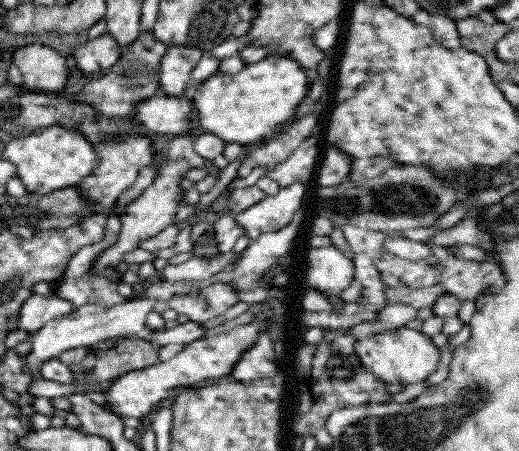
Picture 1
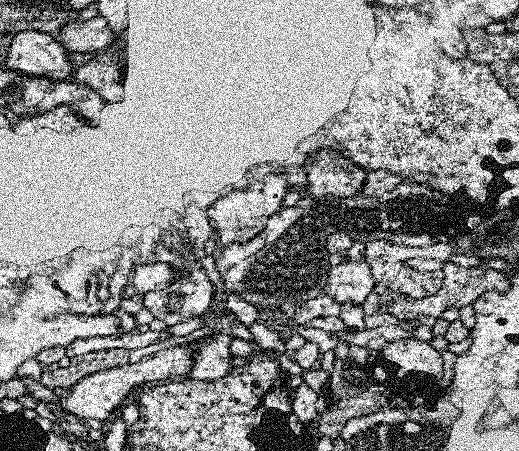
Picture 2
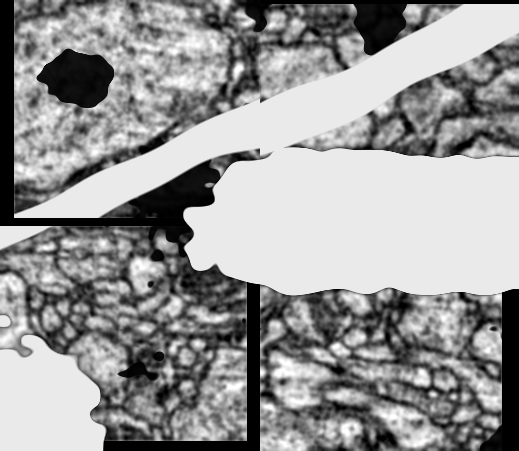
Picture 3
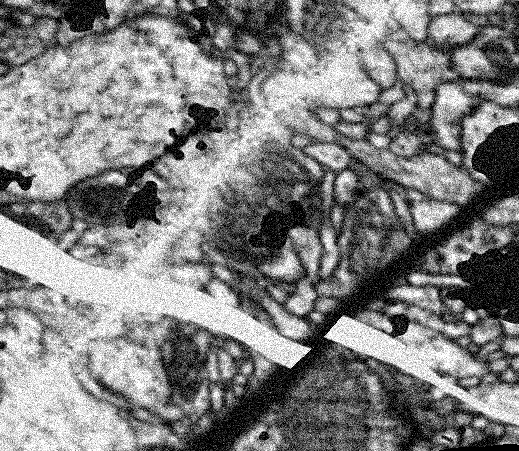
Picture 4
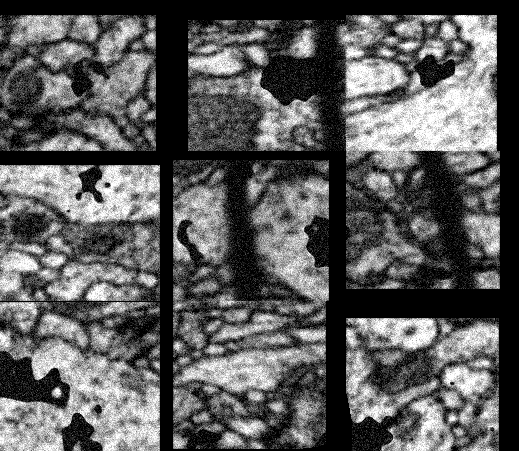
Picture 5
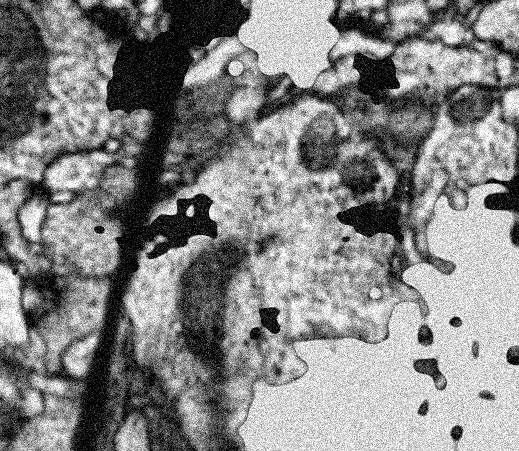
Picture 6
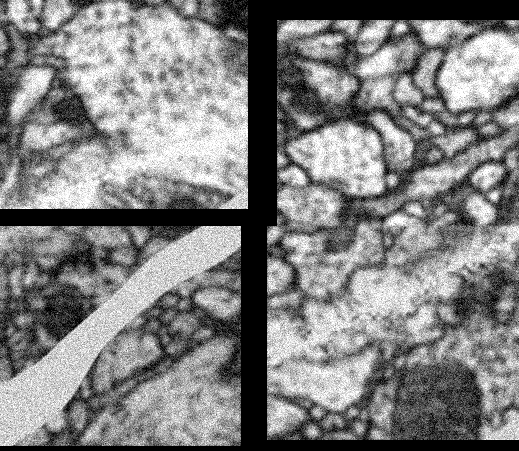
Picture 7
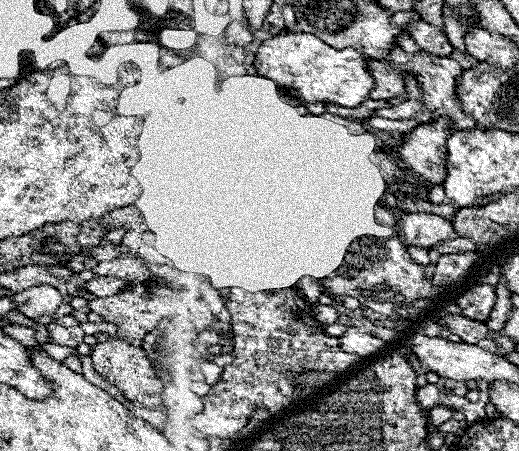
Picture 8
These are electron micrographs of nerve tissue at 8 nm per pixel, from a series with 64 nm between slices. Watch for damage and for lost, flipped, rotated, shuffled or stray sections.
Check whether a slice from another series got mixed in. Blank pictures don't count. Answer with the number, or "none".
6

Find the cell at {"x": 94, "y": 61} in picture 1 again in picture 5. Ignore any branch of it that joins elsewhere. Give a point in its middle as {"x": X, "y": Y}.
{"x": 68, "y": 54}

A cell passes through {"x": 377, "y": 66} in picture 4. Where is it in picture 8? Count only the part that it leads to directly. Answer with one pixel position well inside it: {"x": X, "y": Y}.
{"x": 389, "y": 77}

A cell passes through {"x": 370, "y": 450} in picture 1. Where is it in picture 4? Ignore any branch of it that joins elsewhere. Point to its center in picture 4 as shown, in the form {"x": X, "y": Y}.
{"x": 39, "y": 428}

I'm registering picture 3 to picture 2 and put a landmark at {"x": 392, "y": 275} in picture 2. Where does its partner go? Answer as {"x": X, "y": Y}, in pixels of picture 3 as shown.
{"x": 109, "y": 269}

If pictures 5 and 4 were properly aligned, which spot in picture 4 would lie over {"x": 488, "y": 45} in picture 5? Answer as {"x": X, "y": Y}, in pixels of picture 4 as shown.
{"x": 14, "y": 350}

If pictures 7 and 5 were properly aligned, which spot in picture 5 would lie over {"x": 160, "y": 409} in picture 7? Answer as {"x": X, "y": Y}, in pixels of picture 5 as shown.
{"x": 392, "y": 133}

